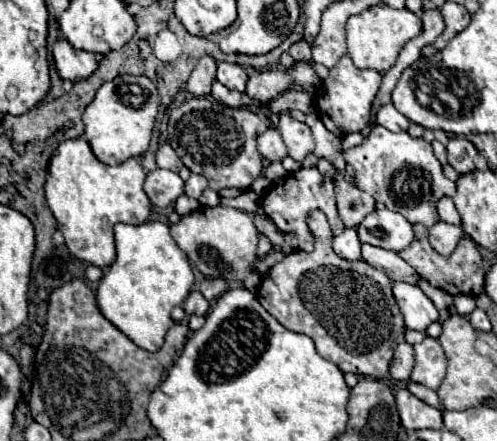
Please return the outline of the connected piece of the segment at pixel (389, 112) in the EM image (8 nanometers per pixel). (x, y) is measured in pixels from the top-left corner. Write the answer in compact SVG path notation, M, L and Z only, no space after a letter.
M387 104L387 106L383 106L379 110L377 124L387 128L387 130L391 130L391 132L401 132L401 130L407 130L411 122L393 104Z

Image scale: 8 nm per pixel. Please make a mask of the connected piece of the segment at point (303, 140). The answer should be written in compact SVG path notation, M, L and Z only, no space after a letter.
M289 112L279 114L277 130L283 136L283 140L289 148L289 156L293 160L303 160L309 152L313 152L315 140L313 140L311 128L305 122L299 122L299 120L291 118Z

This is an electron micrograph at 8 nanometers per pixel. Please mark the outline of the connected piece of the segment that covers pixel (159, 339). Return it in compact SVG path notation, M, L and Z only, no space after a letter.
M145 222L139 226L115 224L115 246L117 246L117 258L107 268L95 290L97 306L101 314L129 340L133 340L139 348L147 352L157 352L163 346L165 334L173 324L171 318L173 306L181 304L191 292L191 286L195 282L193 270L189 266L185 252L177 246L177 242L173 242L173 236L169 234L169 226L163 222Z

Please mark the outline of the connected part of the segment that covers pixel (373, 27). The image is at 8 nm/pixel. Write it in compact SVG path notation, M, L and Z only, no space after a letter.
M371 6L361 14L355 14L347 22L347 54L357 68L373 68L377 72L387 72L399 50L407 40L421 34L421 20L407 8L393 10L389 6Z

